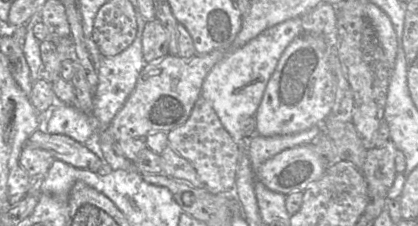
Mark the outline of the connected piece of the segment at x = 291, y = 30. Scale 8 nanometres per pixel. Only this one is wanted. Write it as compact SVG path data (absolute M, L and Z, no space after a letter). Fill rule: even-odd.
M301 17L286 20L267 29L244 46L228 51L206 76L200 96L211 104L222 125L240 149L248 146L241 133L242 121L255 116L279 59L288 45L301 34Z

